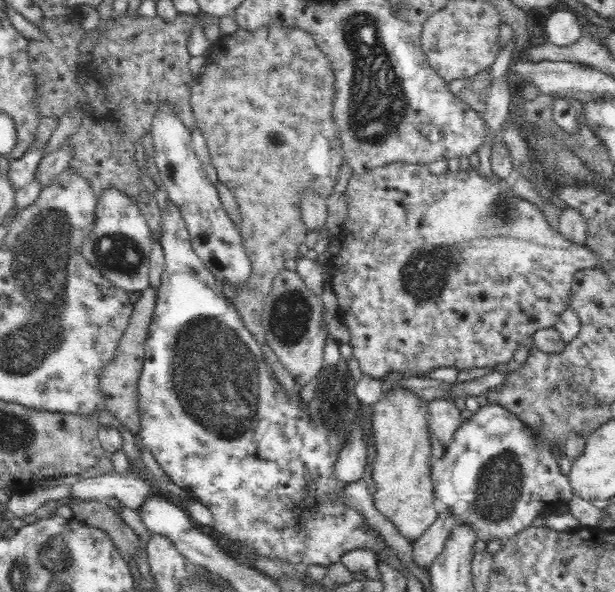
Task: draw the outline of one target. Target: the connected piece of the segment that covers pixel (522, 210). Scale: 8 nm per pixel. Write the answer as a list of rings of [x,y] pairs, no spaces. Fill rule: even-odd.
[[[392,161],[368,169],[366,173],[355,173],[347,184],[348,221],[342,232],[342,253],[340,257],[328,260],[326,266],[332,275],[332,284],[338,292],[339,314],[352,330],[352,351],[364,373],[382,379],[389,373],[402,371],[421,371],[429,373],[440,367],[472,369],[508,362],[515,351],[526,349],[529,353],[535,349],[534,337],[540,330],[554,327],[560,315],[571,309],[572,283],[577,273],[586,268],[595,267],[595,259],[590,250],[578,247],[566,240],[560,233],[551,229],[544,212],[538,205],[527,201],[514,190],[511,179],[497,175],[494,170],[484,175],[480,165],[468,169],[458,167],[456,171],[447,171],[434,175],[426,163],[413,161]]]

